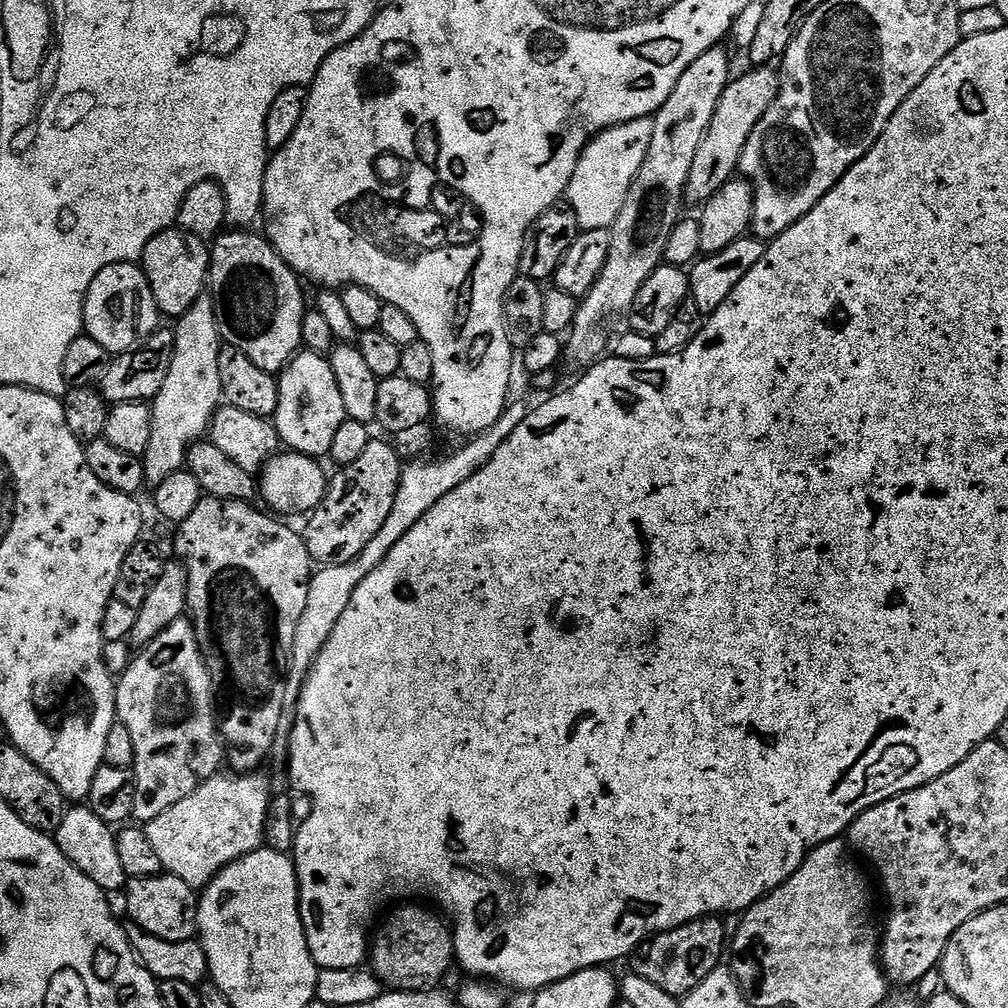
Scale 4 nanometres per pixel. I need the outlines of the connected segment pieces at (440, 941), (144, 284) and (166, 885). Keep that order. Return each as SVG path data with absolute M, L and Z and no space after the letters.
M404 902L399 906L393 907L389 911L393 912L388 917L385 915L379 921L379 924L381 923L380 929L378 929L378 924L370 940L370 968L371 971L376 973L376 977L380 979L381 985L391 986L398 992L423 992L425 990L432 990L439 985L436 983L451 968L454 968L456 947L452 941L452 929L439 911L433 910L431 907L428 908L423 908L420 902Z
M135 263L106 266L106 270L96 275L94 282L90 282L84 303L84 332L108 353L119 354L135 349L141 341L157 331L161 320L143 267Z
M167 874L151 876L150 878L129 879L123 889L124 904L128 907L128 920L150 934L154 938L162 938L162 942L181 944L193 939L198 929L198 903L197 889L186 886L182 878L174 878Z

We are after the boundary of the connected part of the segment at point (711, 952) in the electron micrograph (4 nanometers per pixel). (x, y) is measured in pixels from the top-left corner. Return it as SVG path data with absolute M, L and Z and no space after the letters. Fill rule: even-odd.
M719 915L702 916L697 920L686 922L677 928L658 932L649 936L636 949L630 960L631 971L637 972L646 982L654 982L666 994L674 994L681 998L692 992L712 971L721 967L726 956L726 932Z

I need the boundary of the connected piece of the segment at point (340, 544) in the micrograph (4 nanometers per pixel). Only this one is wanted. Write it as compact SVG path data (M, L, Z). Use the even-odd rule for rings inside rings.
M370 438L363 454L356 461L343 465L337 471L340 473L327 481L327 492L321 504L307 517L308 525L302 528L306 550L317 565L342 566L342 562L350 562L366 550L394 507L394 494L398 494L403 469L394 445Z

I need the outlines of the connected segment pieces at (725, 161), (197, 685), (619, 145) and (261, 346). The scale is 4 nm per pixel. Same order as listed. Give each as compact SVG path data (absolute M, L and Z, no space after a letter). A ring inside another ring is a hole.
M752 66L745 76L737 75L729 79L722 98L718 98L718 110L714 110L714 118L710 118L710 126L702 138L702 146L698 146L698 154L694 154L694 166L690 166L690 176L686 182L684 195L689 205L703 205L728 180L737 175L742 150L746 148L746 138L750 138L754 126L762 118L780 93L780 74L772 66Z
M181 618L170 626L166 626L166 630L162 630L162 634L158 634L158 638L143 645L133 655L131 662L128 663L128 668L116 680L116 719L126 726L126 730L130 730L130 738L134 738L134 762L131 769L136 777L136 789L134 790L132 814L137 821L147 822L158 818L158 814L162 814L164 811L170 810L170 806L182 802L182 798L186 798L186 794L194 794L194 790L198 790L200 784L221 771L220 763L223 765L226 760L226 745L220 734L218 716L216 720L216 692L212 689L212 676L214 677L214 672L202 651L202 645L198 642L196 627L192 625L191 619Z
M651 119L635 120L608 128L605 132L599 132L586 145L584 153L578 158L578 166L570 178L570 186L566 193L566 203L574 210L574 214L578 214L578 222L583 231L611 229L612 223L618 218L618 210L622 210L622 202L642 166L644 150L650 146L651 133Z
M225 230L215 237L210 248L207 287L214 302L214 318L218 322L221 341L242 350L242 354L246 354L246 358L250 358L250 362L254 362L254 366L259 366L261 370L279 374L301 351L304 343L302 318L306 305L304 292L300 289L302 280L281 258L278 250L274 250L267 236L252 231L256 230Z

